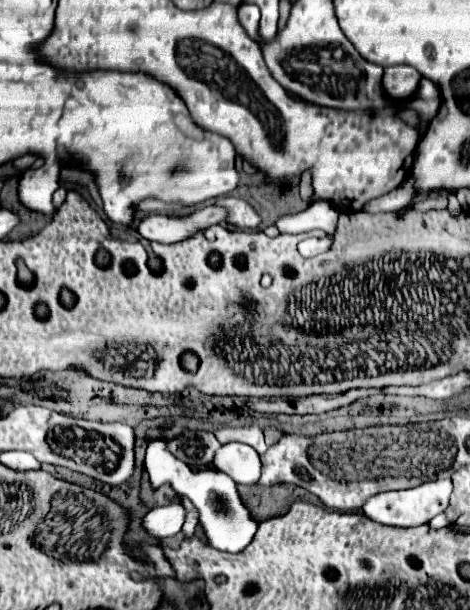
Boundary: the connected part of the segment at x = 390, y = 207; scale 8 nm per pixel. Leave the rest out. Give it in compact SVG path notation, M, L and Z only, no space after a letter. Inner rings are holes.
M408 178L406 182L402 182L402 186L398 186L398 190L392 190L390 194L372 200L370 204L364 206L364 210L370 212L370 214L402 210L402 208L406 208L406 206L412 202L412 198L414 198L414 190L410 190L410 188L412 188L412 178Z

